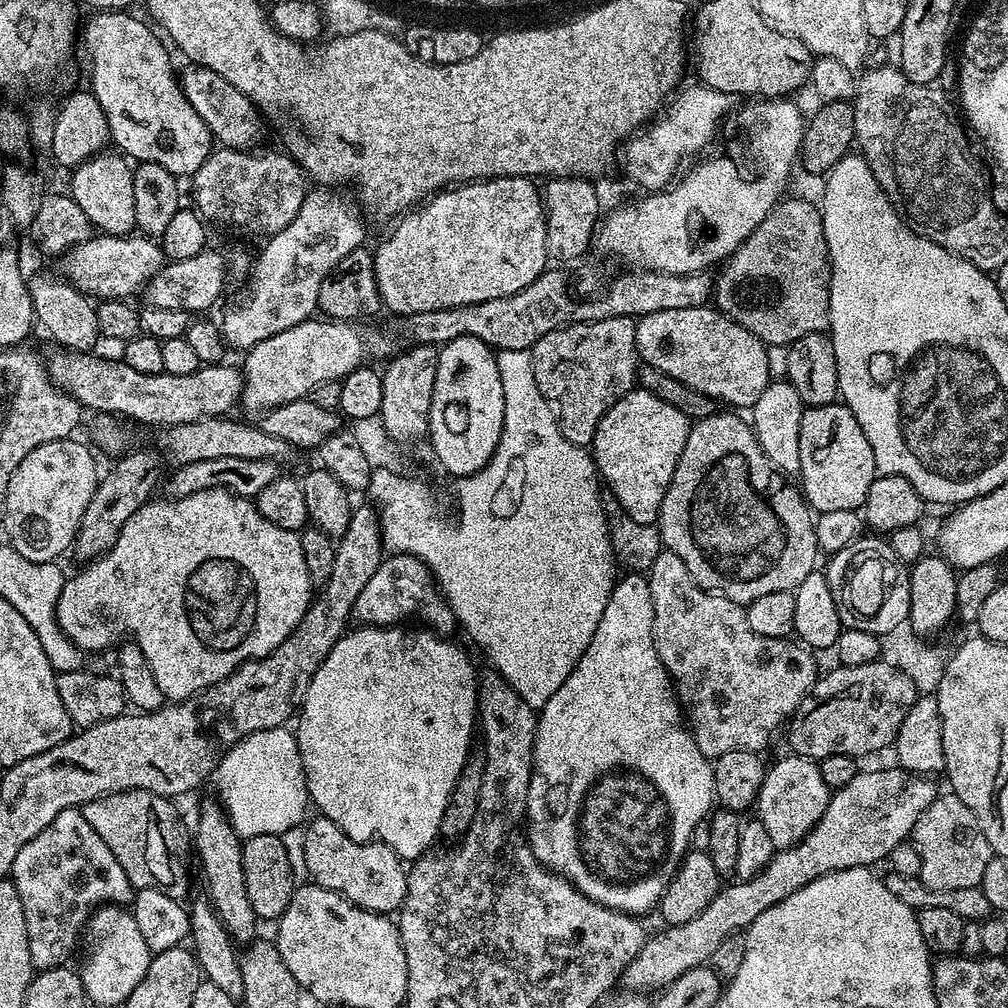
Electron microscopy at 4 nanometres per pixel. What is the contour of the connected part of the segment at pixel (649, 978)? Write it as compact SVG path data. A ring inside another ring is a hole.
M899 766L891 767L880 768L877 772L857 771L856 776L850 778L850 782L846 782L846 786L835 789L829 795L826 814L822 814L822 818L804 835L800 843L792 848L779 849L769 864L754 878L732 882L729 888L728 885L721 887L710 902L710 906L706 906L706 910L702 910L698 918L690 918L690 922L667 925L663 929L665 932L660 932L657 936L649 935L645 939L642 950L638 950L630 966L626 966L622 977L622 984L628 987L625 989L636 994L643 993L645 991L643 988L660 990L673 984L686 970L707 965L711 961L714 950L718 950L723 940L728 936L743 933L752 925L754 918L758 918L758 914L766 914L770 906L782 902L782 898L790 898L794 890L802 890L802 886L814 882L814 878L822 878L828 872L847 868L876 866L879 860L887 861L894 846L905 843L911 837L918 818L922 818L922 814L935 802L938 795L935 779L916 776L913 772L908 772Z

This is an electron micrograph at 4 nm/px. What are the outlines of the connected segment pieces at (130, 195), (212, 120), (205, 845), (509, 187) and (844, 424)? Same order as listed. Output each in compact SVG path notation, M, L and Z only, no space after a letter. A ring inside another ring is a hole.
M101 154L80 164L71 173L70 195L90 218L93 229L105 236L131 236L137 231L134 218L134 168L123 155Z
M192 62L187 67L185 72L179 73L180 85L190 106L194 106L202 122L206 122L213 141L219 142L225 148L259 149L264 128L260 125L261 113L252 103L252 99L242 94L238 86L230 86L230 82L222 78L222 74L214 74L214 70L206 66Z
M219 803L208 804L200 812L200 821L194 832L194 852L200 855L200 868L208 879L207 899L216 909L228 935L237 941L252 942L257 939L254 906L250 906L250 897L246 894L244 881L244 845L242 838L232 829L228 814Z
M499 176L493 180L474 180L470 184L457 184L437 192L435 196L423 204L403 213L395 221L392 233L374 248L376 258L376 281L380 291L380 302L385 309L389 308L396 316L410 314L426 314L434 310L450 310L458 306L470 306L478 302L490 302L494 298L506 298L510 294L518 294L530 282L534 282L549 267L550 257L546 238L548 237L548 217L544 211L544 197L539 187L535 188L533 181L526 176Z
M833 402L822 406L805 407L798 434L800 470L798 484L813 513L834 510L860 510L870 494L870 486L877 478L874 450L858 426L858 418L848 405Z

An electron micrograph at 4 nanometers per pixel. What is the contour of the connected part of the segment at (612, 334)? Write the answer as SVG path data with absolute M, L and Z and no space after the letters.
M615 316L586 324L568 324L565 328L546 334L530 351L538 390L542 390L542 394L552 405L564 437L581 446L591 445L596 427L602 422L606 412L638 384L636 320L631 316Z

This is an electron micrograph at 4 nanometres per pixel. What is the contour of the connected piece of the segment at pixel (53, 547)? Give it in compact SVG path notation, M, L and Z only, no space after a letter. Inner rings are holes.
M76 438L46 442L30 450L30 454L18 462L18 470L14 470L10 486L2 497L7 543L30 562L42 564L59 561L59 556L76 543L76 531L82 522L82 514L86 514L86 506L90 506L90 498L94 498L97 479L96 460L92 457L91 450L86 445L79 444Z

